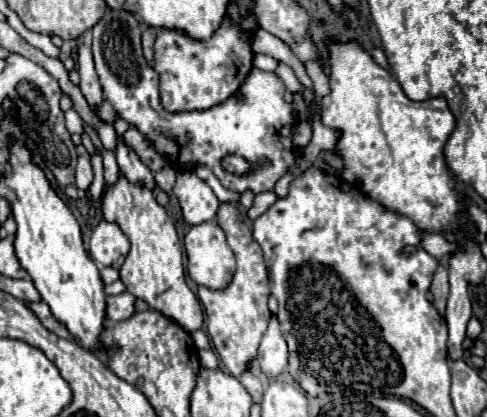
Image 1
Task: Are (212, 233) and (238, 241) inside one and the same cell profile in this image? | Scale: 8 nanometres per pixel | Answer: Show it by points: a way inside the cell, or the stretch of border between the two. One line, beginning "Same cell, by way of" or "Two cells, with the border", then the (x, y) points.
Two cells, with the border (199, 285), (207, 286), (214, 290), (226, 288), (232, 281), (237, 268), (234, 253), (230, 246), (228, 246), (226, 233), (215, 221)

